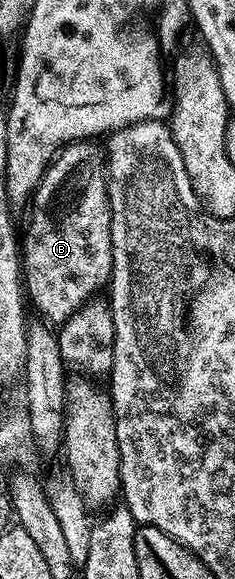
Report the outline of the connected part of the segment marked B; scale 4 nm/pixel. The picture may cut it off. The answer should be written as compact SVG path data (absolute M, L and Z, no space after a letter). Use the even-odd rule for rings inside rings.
M90 139L76 140L59 149L29 205L31 229L27 232L27 244L25 240L25 280L29 288L31 283L40 310L55 326L66 323L78 308L98 293L95 292L98 288L106 289L111 279L111 207L107 193L107 166L104 149L95 144L98 143Z

